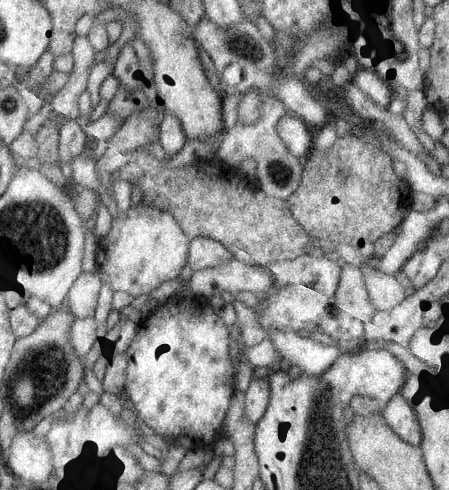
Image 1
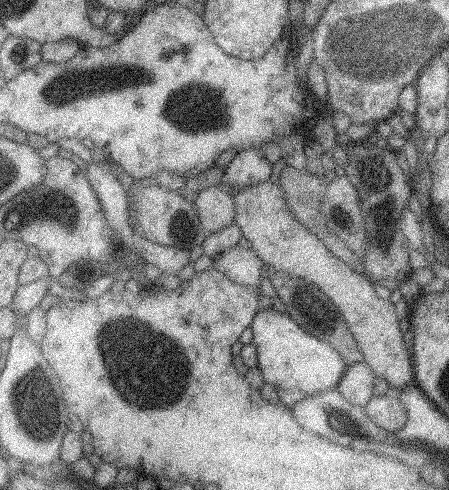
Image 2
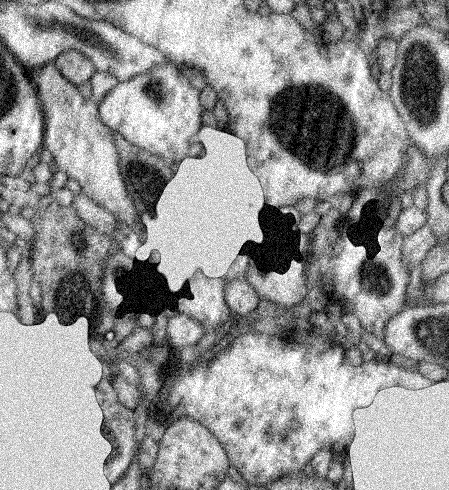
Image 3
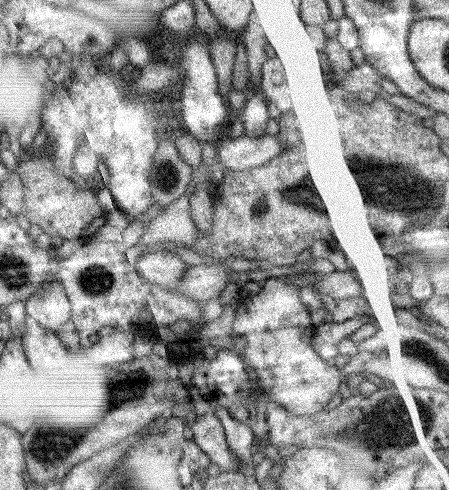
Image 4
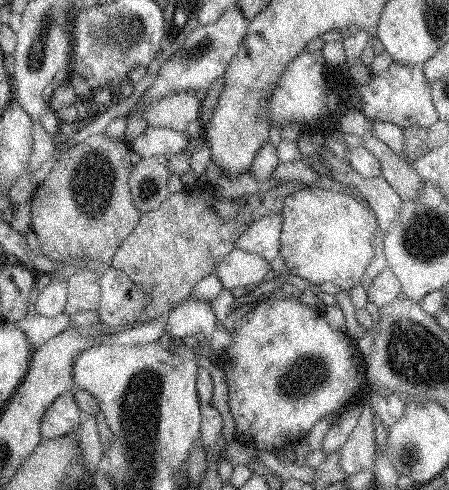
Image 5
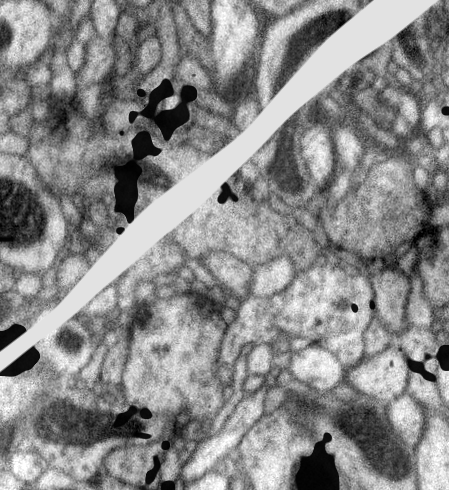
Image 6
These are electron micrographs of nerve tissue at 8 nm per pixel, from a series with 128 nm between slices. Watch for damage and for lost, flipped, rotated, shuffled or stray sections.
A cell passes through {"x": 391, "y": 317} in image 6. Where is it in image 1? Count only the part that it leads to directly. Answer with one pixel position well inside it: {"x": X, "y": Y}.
{"x": 417, "y": 227}

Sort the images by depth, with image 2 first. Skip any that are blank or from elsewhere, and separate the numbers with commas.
2, 3, 5, 1, 6, 4

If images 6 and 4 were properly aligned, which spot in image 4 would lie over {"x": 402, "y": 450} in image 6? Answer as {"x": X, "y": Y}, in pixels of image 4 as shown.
{"x": 37, "y": 434}

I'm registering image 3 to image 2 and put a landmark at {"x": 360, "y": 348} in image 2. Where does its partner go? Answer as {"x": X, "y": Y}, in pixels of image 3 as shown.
{"x": 97, "y": 132}

